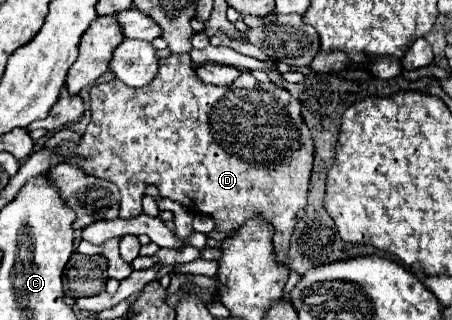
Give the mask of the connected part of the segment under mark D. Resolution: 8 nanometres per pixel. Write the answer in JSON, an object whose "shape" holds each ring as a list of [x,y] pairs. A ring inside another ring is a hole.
{"shape":[[[170,54],[168,58],[160,60],[158,64],[158,74],[156,78],[142,88],[130,88],[126,84],[122,84],[120,80],[112,80],[106,84],[96,84],[90,88],[90,110],[92,110],[92,120],[86,128],[86,132],[82,134],[82,138],[76,142],[62,142],[58,148],[54,148],[52,152],[64,156],[64,162],[68,162],[70,166],[78,166],[82,168],[86,174],[94,174],[98,178],[106,178],[110,182],[114,182],[120,190],[122,196],[122,204],[120,204],[120,218],[128,220],[142,213],[142,196],[145,191],[145,184],[154,184],[160,192],[160,196],[170,198],[174,202],[180,202],[186,210],[192,210],[194,214],[206,214],[214,220],[218,232],[228,232],[234,234],[242,222],[252,220],[252,218],[262,218],[268,224],[272,224],[274,234],[272,234],[272,244],[274,244],[274,256],[278,264],[284,264],[288,258],[288,248],[290,248],[290,238],[294,232],[294,226],[298,222],[298,218],[304,214],[306,208],[306,200],[308,200],[308,182],[310,182],[310,174],[312,174],[312,164],[314,164],[314,138],[310,134],[310,128],[306,126],[302,114],[300,114],[300,102],[296,98],[290,96],[288,90],[276,86],[274,82],[258,82],[248,70],[244,70],[230,86],[210,86],[204,84],[202,80],[198,80],[196,76],[196,68],[192,64],[190,54]]]}

